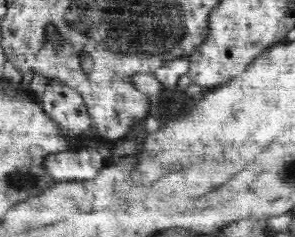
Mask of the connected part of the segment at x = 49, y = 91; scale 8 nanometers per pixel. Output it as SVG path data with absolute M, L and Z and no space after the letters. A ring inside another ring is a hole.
M52 79L41 97L41 103L45 112L48 112L61 128L69 129L69 132L76 133L77 136L91 133L89 111L77 90Z

